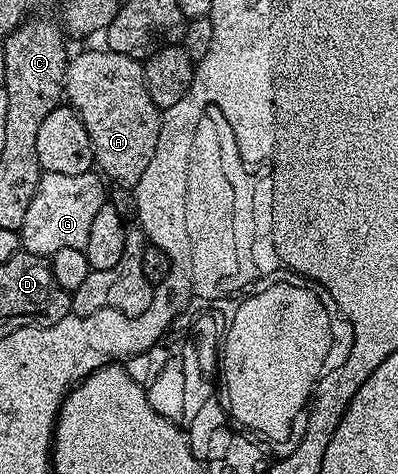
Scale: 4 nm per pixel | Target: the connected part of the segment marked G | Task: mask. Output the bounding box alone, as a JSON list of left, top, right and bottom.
[18,170,106,257]

